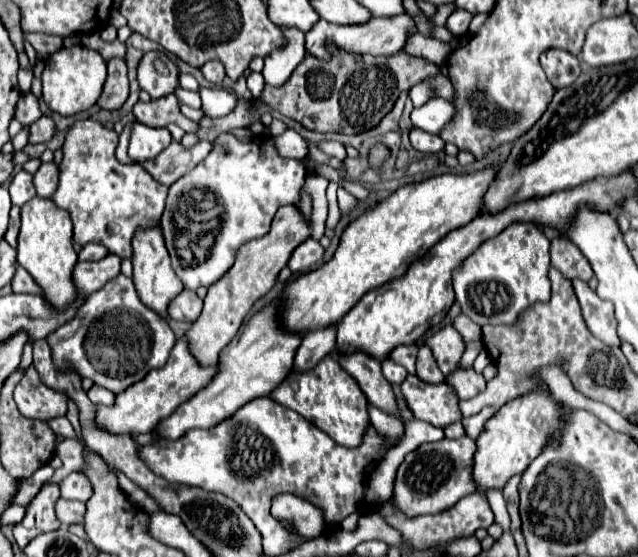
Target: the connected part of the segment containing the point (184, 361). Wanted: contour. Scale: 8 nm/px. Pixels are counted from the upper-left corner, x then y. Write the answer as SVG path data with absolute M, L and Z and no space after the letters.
M179 338L171 356L169 356L169 360L167 360L167 364L163 368L151 370L143 380L131 384L123 392L119 392L115 396L113 406L95 404L95 422L97 422L99 428L103 428L109 434L133 436L133 434L151 432L157 422L167 418L181 402L185 402L199 388L203 388L211 380L213 374L215 374L215 366L201 368L197 364L197 360L191 356L191 352L187 348L187 340Z

